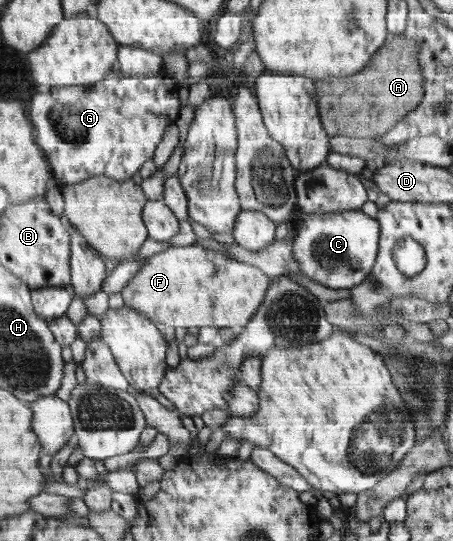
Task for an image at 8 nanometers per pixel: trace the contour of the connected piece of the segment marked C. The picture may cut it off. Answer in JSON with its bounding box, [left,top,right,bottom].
[292,210,383,290]

